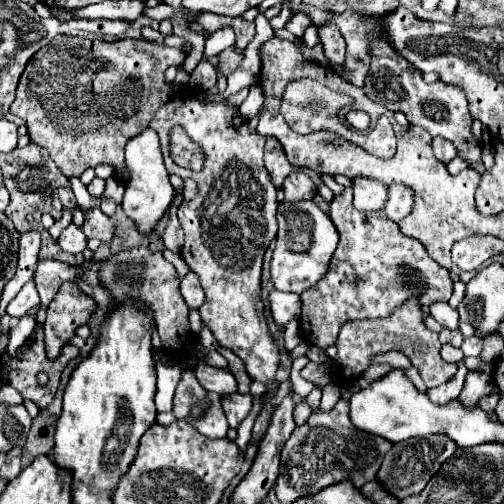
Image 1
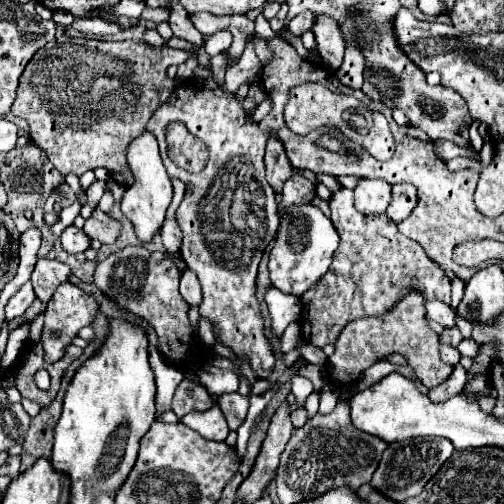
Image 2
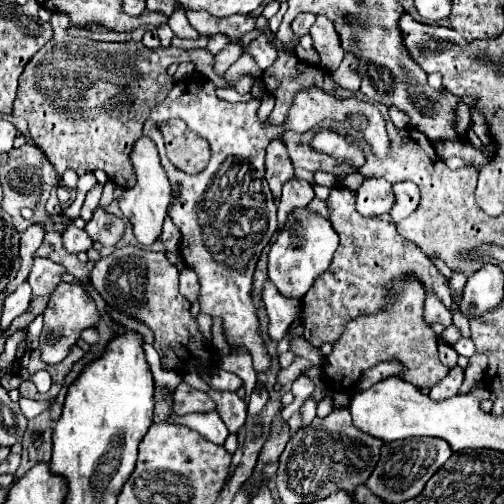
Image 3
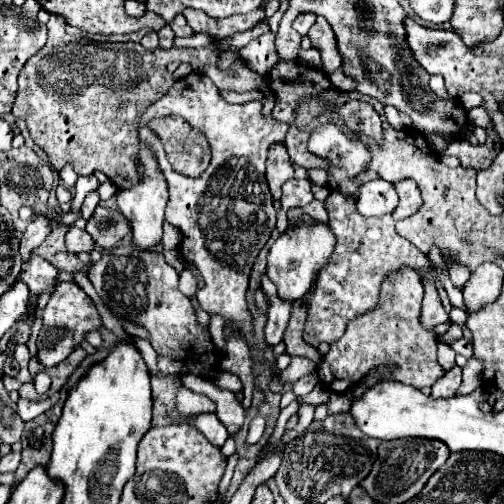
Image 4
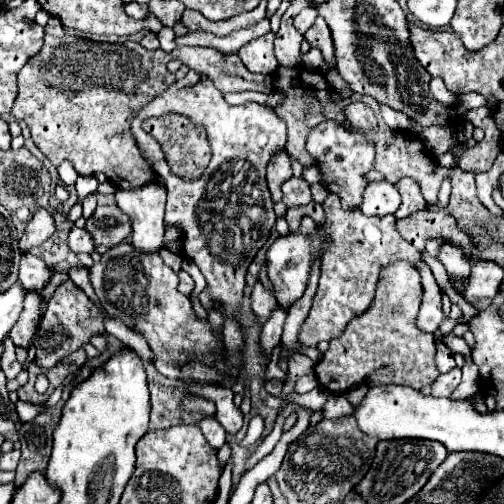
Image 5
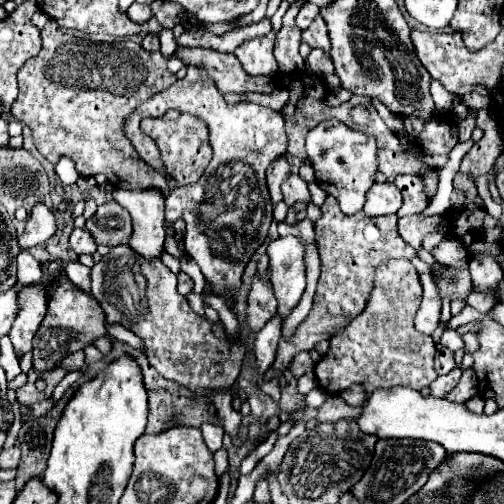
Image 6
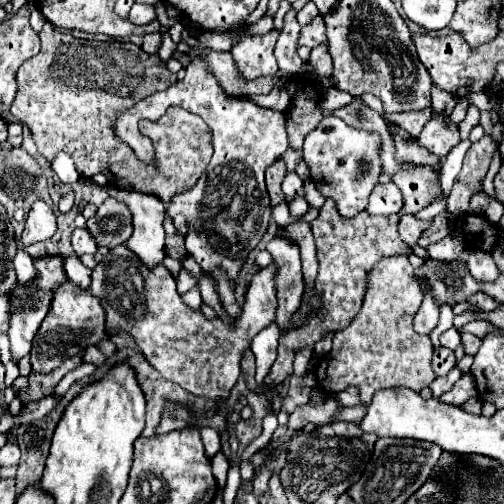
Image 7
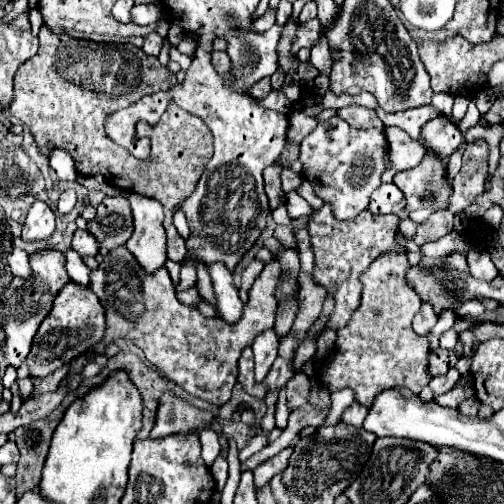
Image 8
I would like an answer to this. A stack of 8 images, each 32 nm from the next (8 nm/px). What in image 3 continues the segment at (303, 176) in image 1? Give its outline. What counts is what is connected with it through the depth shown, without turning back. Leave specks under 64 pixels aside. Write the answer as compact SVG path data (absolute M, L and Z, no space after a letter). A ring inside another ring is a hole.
M292 178L284 184L282 188L282 196L280 196L280 204L278 204L278 224L280 228L284 226L284 220L288 216L288 212L296 206L306 206L310 204L310 200L314 198L314 190L312 184L300 178Z

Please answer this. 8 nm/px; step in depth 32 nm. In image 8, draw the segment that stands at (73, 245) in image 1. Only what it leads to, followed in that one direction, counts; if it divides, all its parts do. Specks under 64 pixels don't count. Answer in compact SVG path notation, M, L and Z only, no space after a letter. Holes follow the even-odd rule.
M76 230L74 238L72 238L72 248L80 254L80 256L96 256L98 254L98 242L96 238L88 232L88 230Z

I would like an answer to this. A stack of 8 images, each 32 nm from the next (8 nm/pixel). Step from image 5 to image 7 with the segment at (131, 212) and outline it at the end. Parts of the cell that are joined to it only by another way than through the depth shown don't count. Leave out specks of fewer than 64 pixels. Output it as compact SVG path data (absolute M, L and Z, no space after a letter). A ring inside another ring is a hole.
M103 186L111 197L128 206L134 232L126 246L148 266L156 266L166 256L164 252L164 204L158 196L142 192L115 190L114 186Z

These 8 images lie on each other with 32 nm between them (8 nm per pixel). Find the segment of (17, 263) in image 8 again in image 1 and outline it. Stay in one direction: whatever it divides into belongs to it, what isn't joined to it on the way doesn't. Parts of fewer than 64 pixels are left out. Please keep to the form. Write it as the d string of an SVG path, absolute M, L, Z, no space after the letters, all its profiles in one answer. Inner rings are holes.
M42 260L42 262L38 262L38 268L34 272L34 280L38 284L38 294L40 294L42 304L40 304L40 310L37 312L37 323L45 321L48 304L56 296L62 282L80 280L80 276L90 270L92 262L94 260L84 260L84 264L80 264L80 266L70 266L66 262L58 262L58 260Z

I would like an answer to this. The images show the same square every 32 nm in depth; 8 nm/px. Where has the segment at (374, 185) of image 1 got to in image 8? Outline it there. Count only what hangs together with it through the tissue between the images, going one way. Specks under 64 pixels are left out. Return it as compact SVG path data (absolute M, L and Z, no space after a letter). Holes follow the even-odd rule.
M380 184L380 188L370 196L368 210L372 214L400 214L404 206L404 196L396 184Z

